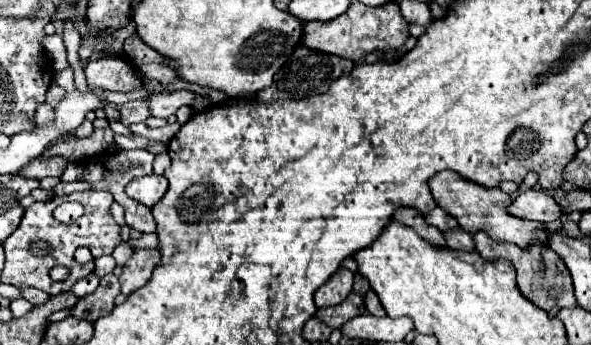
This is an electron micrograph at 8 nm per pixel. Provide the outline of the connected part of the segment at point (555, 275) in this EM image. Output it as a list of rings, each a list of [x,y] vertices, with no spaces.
[[[477,230],[473,234],[475,240],[475,248],[477,252],[481,252],[487,260],[491,258],[505,258],[509,260],[515,270],[517,270],[517,288],[519,292],[533,302],[537,308],[549,312],[553,306],[559,308],[575,308],[575,296],[573,296],[573,282],[571,282],[571,274],[567,270],[567,266],[563,264],[563,260],[543,242],[531,242],[529,248],[519,248],[517,244],[509,244],[509,242],[495,242],[493,238],[489,238],[485,232]]]

